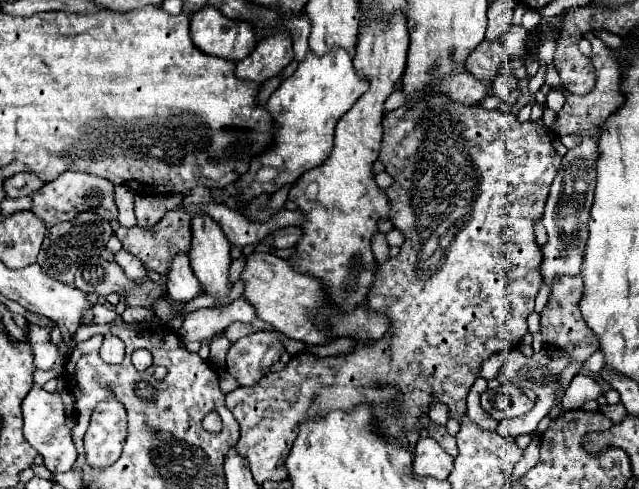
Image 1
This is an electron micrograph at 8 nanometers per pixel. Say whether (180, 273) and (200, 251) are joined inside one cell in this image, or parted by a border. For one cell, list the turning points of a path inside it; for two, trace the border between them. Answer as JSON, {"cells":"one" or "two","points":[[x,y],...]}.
{"cells":"two","points":[[187,253],[189,257],[190,267],[192,268],[194,275],[196,275],[196,277],[198,278],[198,281],[200,282],[201,286]]}

